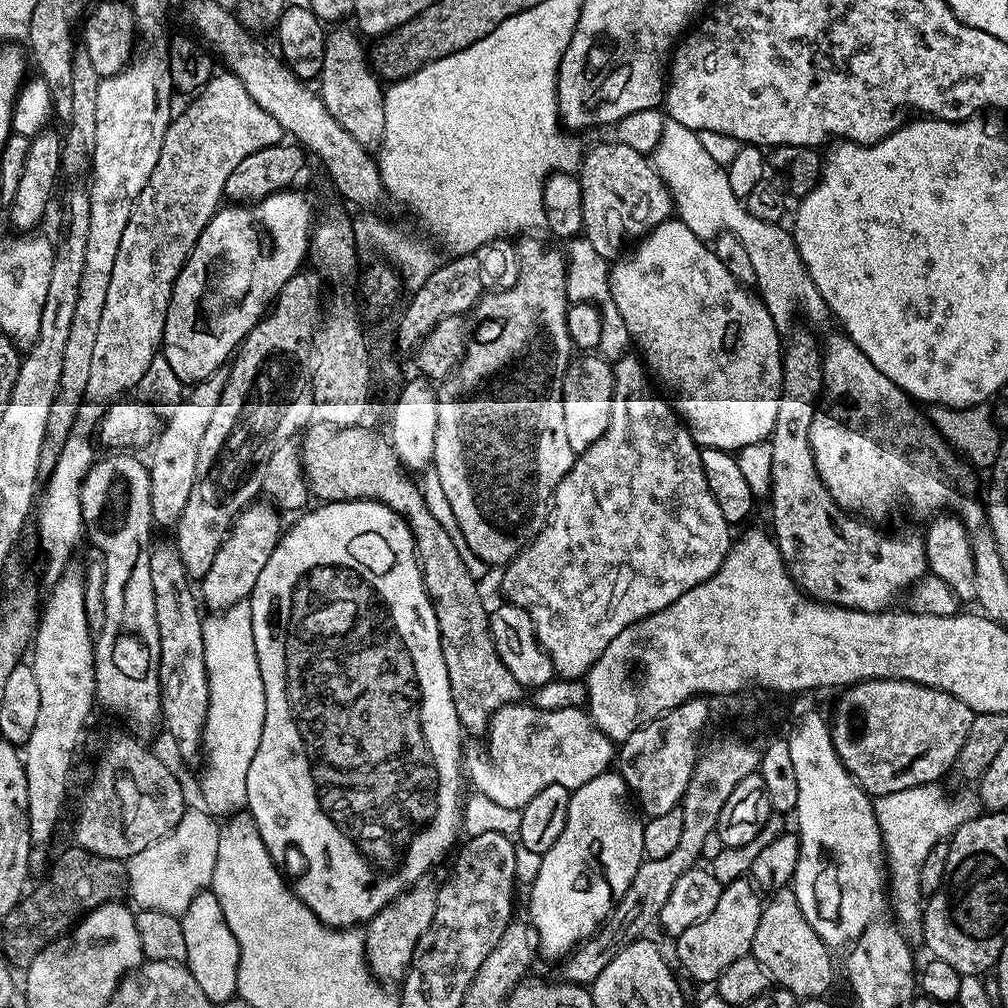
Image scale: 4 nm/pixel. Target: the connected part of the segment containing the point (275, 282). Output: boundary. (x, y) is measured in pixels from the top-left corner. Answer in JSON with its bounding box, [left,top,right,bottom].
[162,191,314,382]

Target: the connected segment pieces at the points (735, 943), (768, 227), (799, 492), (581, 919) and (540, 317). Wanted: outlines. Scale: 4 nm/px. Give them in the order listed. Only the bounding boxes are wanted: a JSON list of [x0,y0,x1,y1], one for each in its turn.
[[675,879,763,985],[650,118,830,334],[770,332,928,612],[526,770,646,961],[430,238,577,566]]

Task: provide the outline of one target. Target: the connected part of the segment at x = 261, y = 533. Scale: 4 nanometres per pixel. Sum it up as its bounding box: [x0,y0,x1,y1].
[198,502,282,613]

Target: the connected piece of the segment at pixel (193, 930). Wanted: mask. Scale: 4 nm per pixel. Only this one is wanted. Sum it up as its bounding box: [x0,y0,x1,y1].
[181,890,240,1004]

